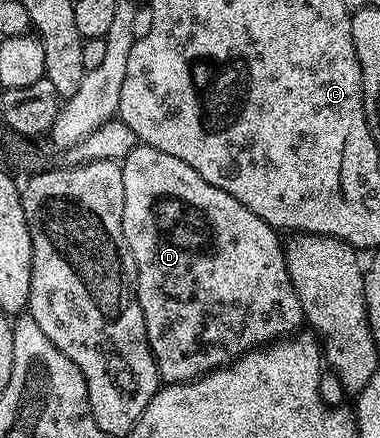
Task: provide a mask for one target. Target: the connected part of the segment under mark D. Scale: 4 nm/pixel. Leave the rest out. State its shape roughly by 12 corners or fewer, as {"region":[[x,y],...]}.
{"region":[[134,146],[123,236],[162,383],[302,329],[278,231]]}

